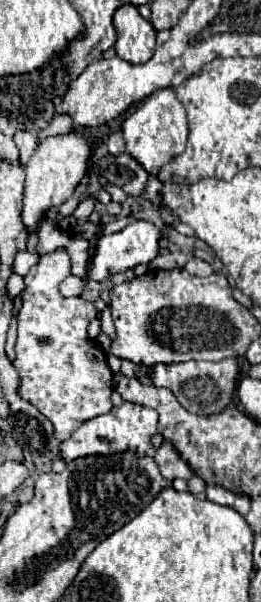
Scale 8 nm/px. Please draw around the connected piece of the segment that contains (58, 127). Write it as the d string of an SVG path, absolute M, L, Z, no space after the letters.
M61 115L61 117L55 117L55 121L47 127L47 129L41 129L39 135L37 135L37 143L41 143L43 139L51 137L51 135L59 135L59 133L68 133L73 129L73 120L69 119L67 115Z

